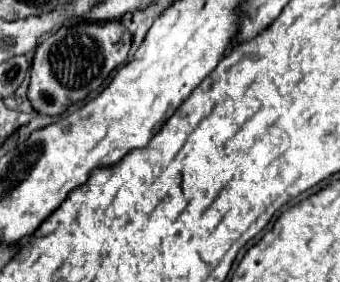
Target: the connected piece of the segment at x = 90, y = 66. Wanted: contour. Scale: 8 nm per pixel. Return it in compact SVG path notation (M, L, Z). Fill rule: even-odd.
M121 21L77 23L73 27L61 27L47 35L47 39L35 49L31 65L31 81L27 97L33 109L41 115L57 117L67 111L71 103L85 99L97 91L107 75L127 59L131 49L131 33Z

